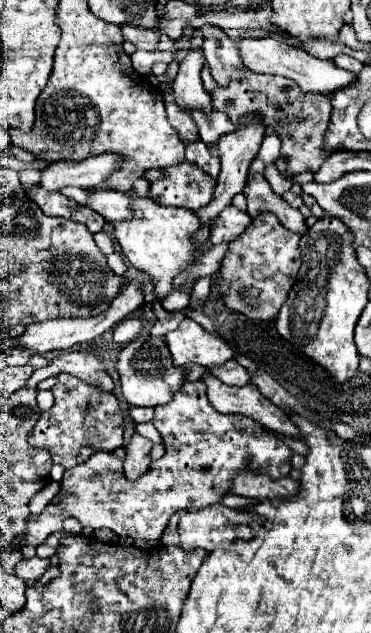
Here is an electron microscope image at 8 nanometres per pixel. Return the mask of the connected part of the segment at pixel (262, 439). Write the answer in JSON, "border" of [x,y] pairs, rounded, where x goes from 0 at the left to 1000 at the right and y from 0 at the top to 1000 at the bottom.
{"border":[[[499,603],[488,616],[466,626],[466,632],[445,641],[418,645],[412,670],[439,689],[445,717],[434,727],[412,730],[402,739],[402,749],[380,752],[369,761],[342,761],[332,752],[332,730],[310,717],[251,717],[240,730],[175,742],[170,765],[159,780],[121,799],[121,806],[105,815],[78,815],[62,859],[105,863],[132,844],[159,840],[170,831],[170,821],[197,815],[213,821],[218,831],[240,831],[251,837],[261,834],[294,834],[326,850],[358,850],[358,853],[429,853],[439,837],[450,834],[456,818],[477,806],[531,809],[563,796],[580,796],[596,790],[596,784],[612,780],[617,761],[639,742],[693,742],[704,749],[725,749],[736,755],[774,752],[784,742],[784,711],[736,686],[720,686],[687,664],[650,657],[650,654],[596,654],[574,641],[563,641],[563,632],[553,629],[553,610],[542,603]]]}

